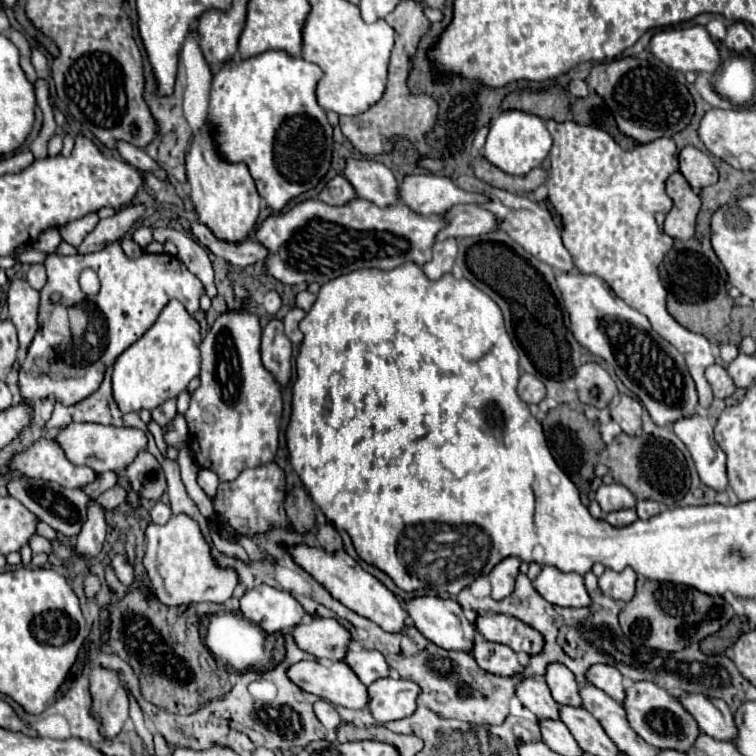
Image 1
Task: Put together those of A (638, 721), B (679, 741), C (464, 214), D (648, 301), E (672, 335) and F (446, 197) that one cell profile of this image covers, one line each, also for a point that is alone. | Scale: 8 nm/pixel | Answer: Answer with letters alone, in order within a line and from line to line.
A B
C
D E
F

